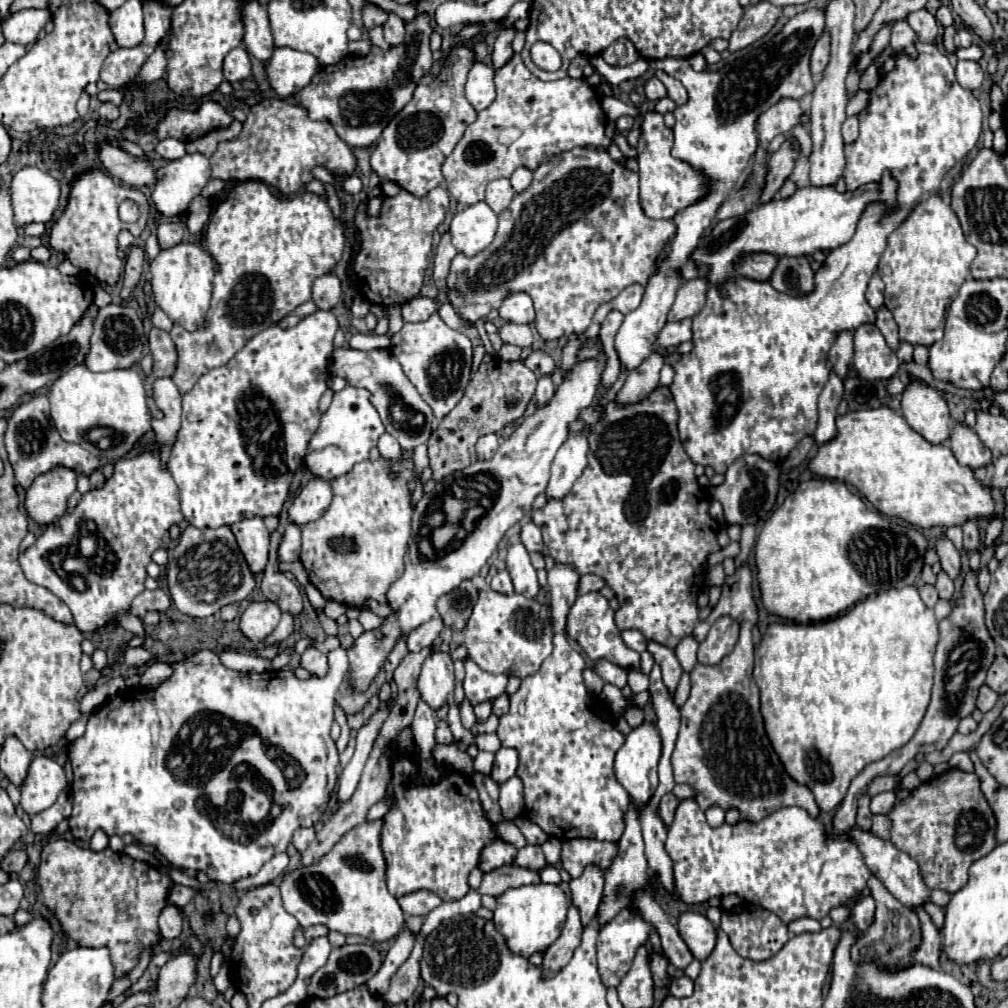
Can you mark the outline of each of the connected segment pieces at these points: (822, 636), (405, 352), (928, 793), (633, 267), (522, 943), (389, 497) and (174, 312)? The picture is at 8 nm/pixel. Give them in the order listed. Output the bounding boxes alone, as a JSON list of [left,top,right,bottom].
[[753,587,939,811],[391,313,473,421],[887,769,997,893],[449,147,673,339],[493,883,569,957],[301,451,413,607],[149,243,215,331]]

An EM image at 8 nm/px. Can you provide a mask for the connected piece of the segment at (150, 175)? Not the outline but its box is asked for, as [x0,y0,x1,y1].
[97,141,155,187]

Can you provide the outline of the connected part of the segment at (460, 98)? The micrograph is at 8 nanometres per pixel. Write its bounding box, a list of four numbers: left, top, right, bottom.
[371,45,477,197]

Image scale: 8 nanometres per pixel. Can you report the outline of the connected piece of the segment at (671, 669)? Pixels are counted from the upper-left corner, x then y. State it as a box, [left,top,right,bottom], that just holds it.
[647,641,683,693]

